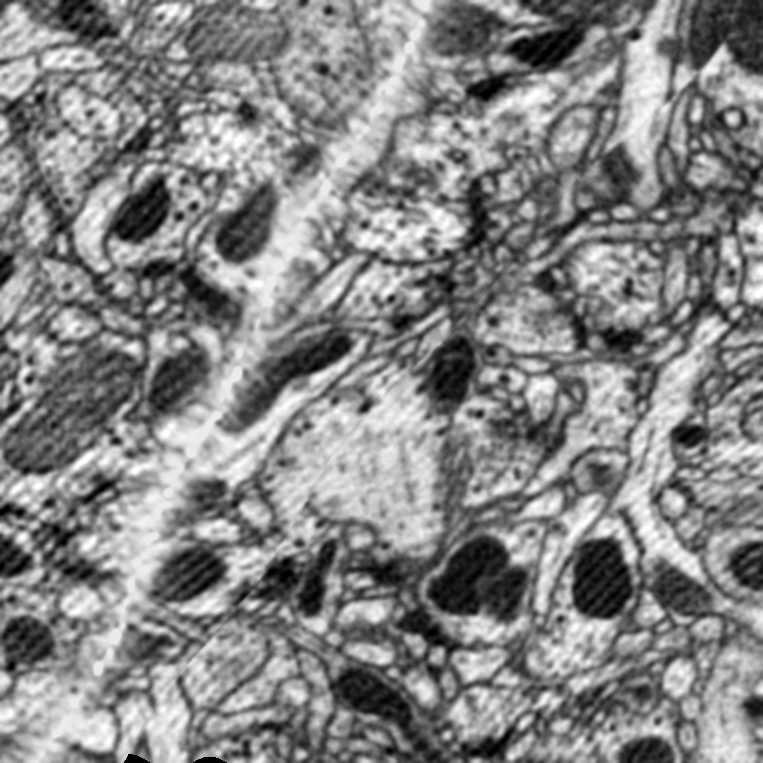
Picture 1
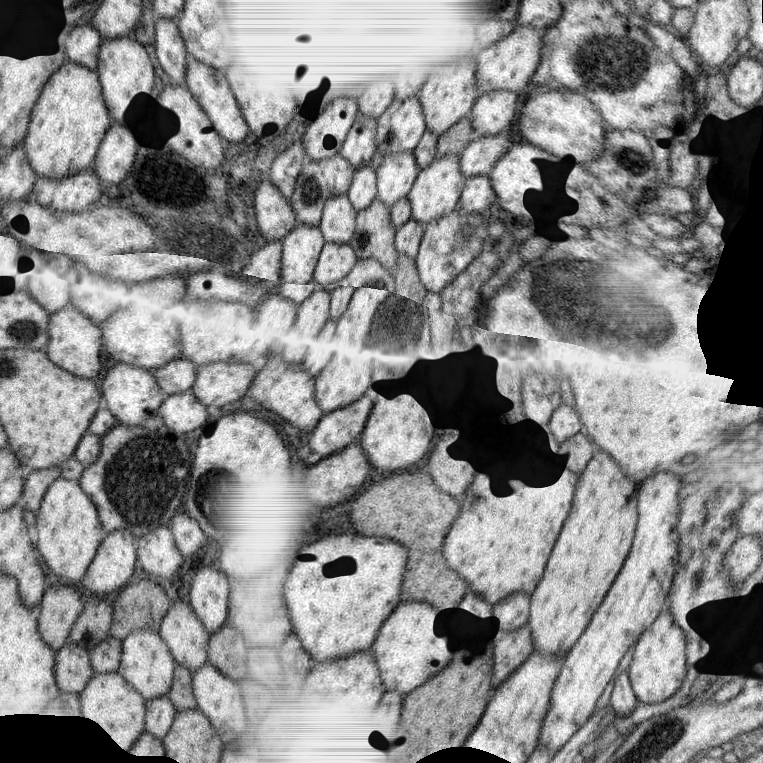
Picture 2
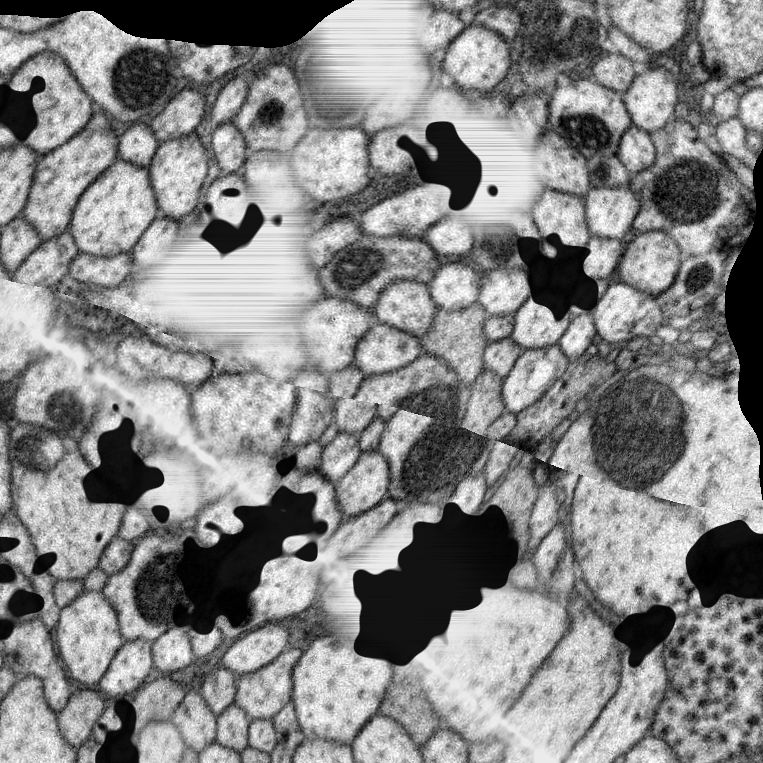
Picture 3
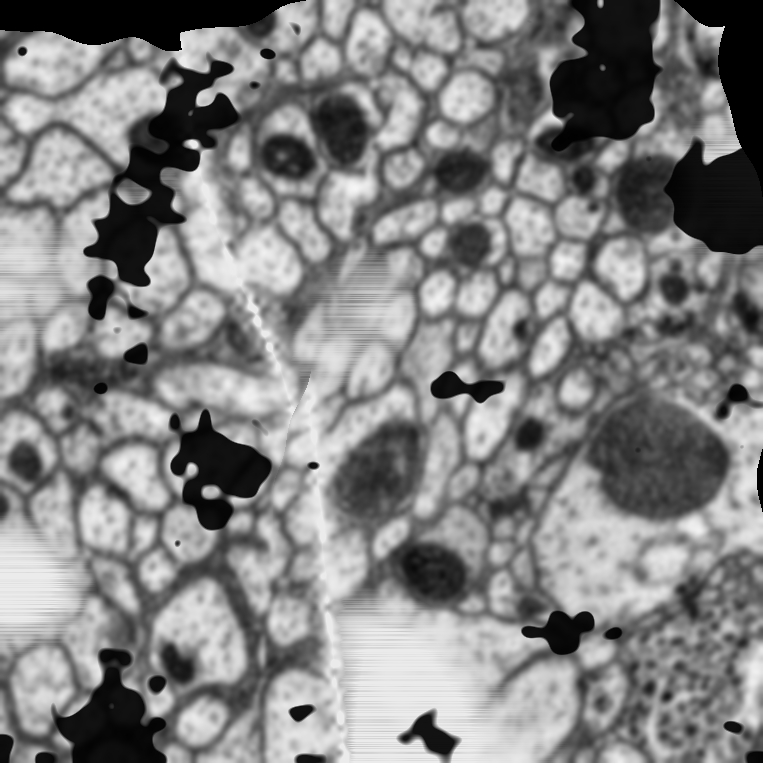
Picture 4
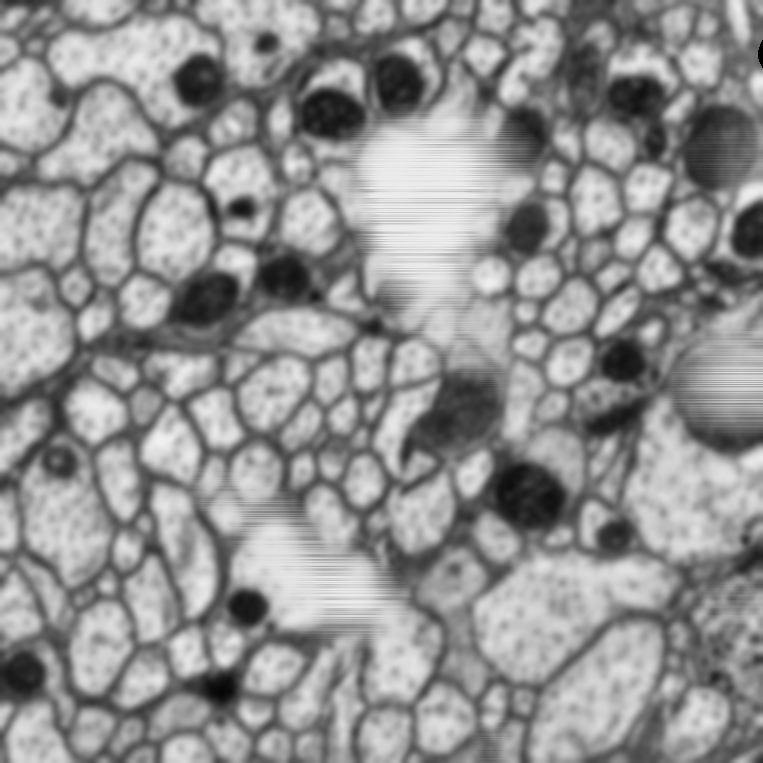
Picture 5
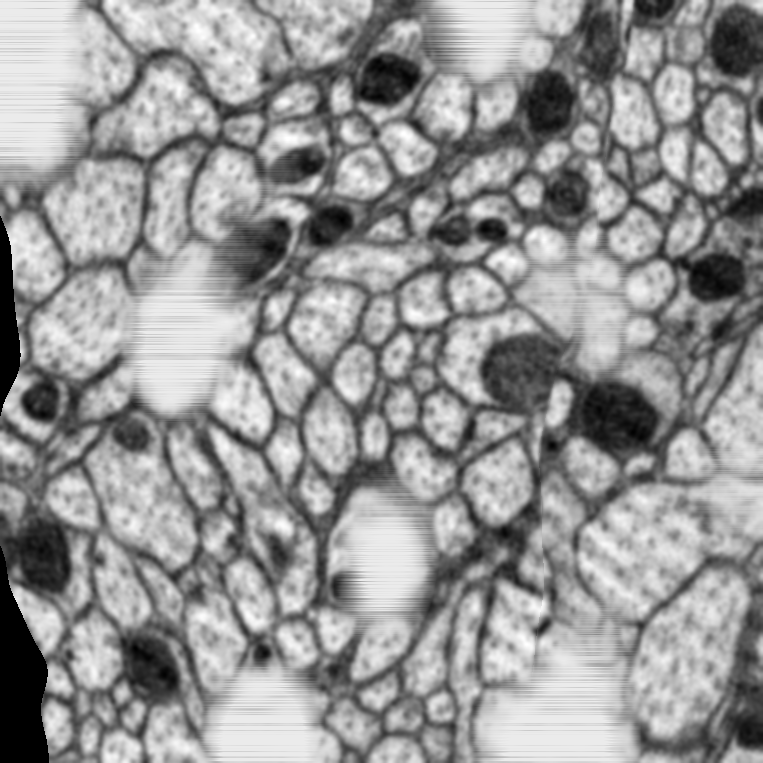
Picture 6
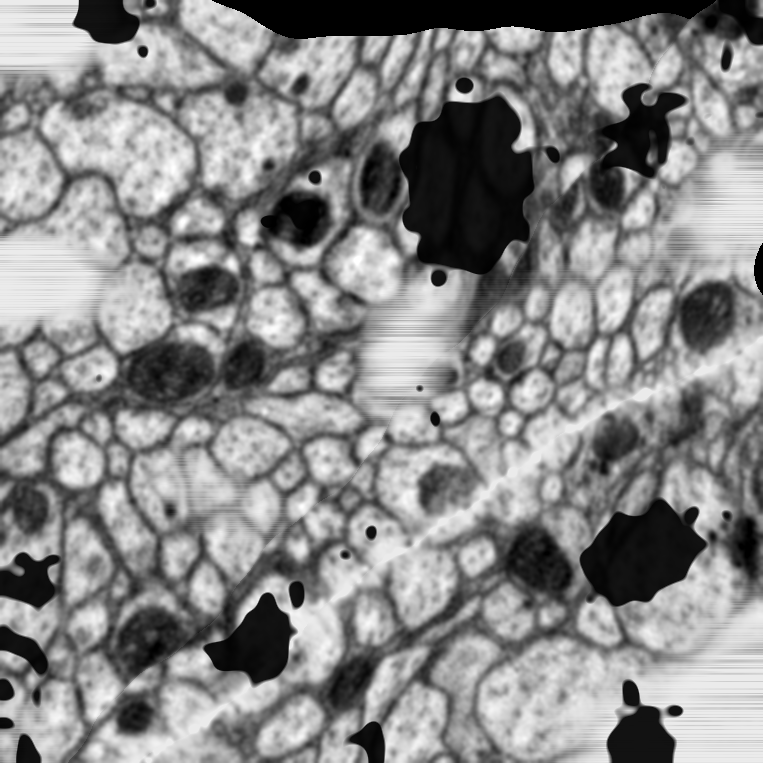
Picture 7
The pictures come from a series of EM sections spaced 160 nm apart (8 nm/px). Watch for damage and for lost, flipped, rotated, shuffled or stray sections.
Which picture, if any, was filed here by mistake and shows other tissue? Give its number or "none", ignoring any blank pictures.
1

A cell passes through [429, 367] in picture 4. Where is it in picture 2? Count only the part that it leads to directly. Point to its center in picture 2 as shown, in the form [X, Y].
[373, 232]

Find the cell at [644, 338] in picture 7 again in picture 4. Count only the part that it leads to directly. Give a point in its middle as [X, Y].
[620, 268]

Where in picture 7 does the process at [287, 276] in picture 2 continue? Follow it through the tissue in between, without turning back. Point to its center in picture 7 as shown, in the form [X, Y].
[328, 459]

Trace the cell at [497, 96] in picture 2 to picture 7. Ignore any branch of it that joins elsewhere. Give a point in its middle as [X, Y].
[597, 353]

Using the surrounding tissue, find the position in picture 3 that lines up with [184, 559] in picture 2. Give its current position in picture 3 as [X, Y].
[201, 650]

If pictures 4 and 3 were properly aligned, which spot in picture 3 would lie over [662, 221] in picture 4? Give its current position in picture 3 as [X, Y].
[688, 223]

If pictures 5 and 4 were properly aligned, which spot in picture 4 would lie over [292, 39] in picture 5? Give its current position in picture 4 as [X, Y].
[242, 85]

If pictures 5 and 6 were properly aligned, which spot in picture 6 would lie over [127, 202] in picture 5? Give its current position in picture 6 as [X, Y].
[189, 163]

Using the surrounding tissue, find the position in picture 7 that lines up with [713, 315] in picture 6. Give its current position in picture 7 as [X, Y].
[605, 471]

